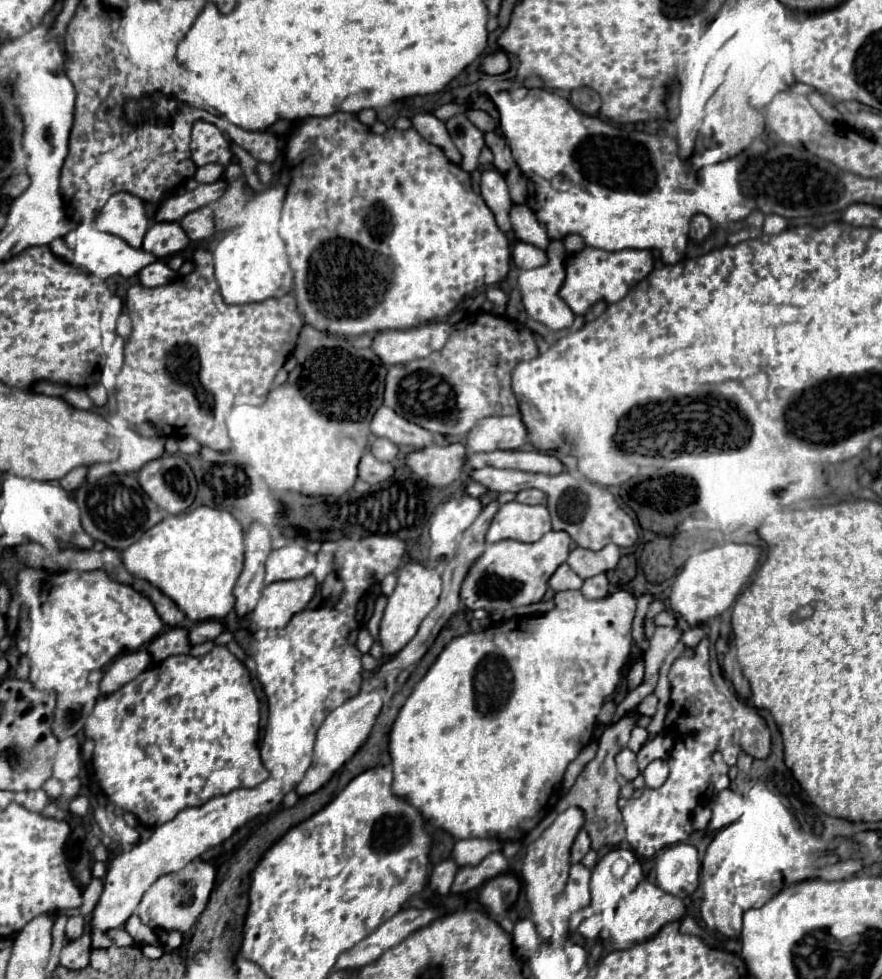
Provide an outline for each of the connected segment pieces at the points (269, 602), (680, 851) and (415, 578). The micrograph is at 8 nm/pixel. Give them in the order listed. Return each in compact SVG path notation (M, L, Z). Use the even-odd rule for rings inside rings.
M313 575L295 581L271 583L263 589L251 617L263 629L281 629L297 611L303 611L309 605L315 591L317 581Z
M687 843L671 845L661 851L655 867L657 885L681 899L689 897L699 885L701 861L697 849Z
M407 563L397 573L397 587L387 597L387 605L379 623L379 643L387 657L397 655L417 633L421 621L437 605L441 595L441 575L437 569L427 569L419 563Z

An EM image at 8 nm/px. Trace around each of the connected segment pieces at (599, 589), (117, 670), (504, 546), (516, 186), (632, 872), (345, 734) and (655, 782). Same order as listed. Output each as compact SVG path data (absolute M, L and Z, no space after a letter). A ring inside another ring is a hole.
M595 575L595 577L591 577L591 579L585 579L585 583L583 583L583 587L581 587L581 593L587 597L587 599L603 599L603 597L607 597L607 587L609 587L609 583L607 583L607 577L605 575Z
M145 649L131 651L129 655L121 655L105 669L101 679L101 695L111 695L113 691L121 689L125 683L135 679L141 671L145 671L149 663L153 661Z
M549 531L537 543L499 541L489 545L489 549L485 549L483 555L469 567L461 583L461 601L465 609L485 609L491 615L493 611L539 603L547 591L549 577L561 563L567 561L569 551L571 539L563 531Z
M517 169L507 173L507 185L509 185L509 193L515 205L523 205L525 197L527 197L527 185L523 183L525 179L521 177L521 173Z
M613 849L597 863L593 875L589 877L589 904L591 895L615 895L617 911L621 897L629 895L633 887L637 887L637 883L643 879L647 877L635 853L629 849Z
M369 691L369 693L359 693L353 699L347 699L341 707L333 709L327 719L323 721L323 725L317 731L317 741L315 741L315 755L313 755L313 763L307 769L303 781L297 785L297 793L303 797L307 793L315 793L317 789L321 789L331 777L333 773L347 761L353 757L353 753L365 743L365 739L369 737L373 723L381 711L381 693L379 691Z
M655 759L655 761L651 761L651 763L645 767L643 777L645 777L647 787L657 789L657 787L661 787L661 785L665 783L665 779L669 777L669 767L667 767L667 763L665 763L663 759Z

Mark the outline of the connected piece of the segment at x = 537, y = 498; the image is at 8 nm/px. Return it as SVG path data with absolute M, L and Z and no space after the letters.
M525 489L525 491L519 491L515 497L515 501L525 503L525 505L539 505L539 503L543 503L543 499L545 499L545 495L539 489Z

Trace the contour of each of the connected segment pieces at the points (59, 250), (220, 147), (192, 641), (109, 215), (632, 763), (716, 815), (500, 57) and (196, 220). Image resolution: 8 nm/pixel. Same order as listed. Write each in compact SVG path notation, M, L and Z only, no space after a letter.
M61 237L51 243L51 251L53 251L57 257L63 257L63 259L67 259L67 261L73 259L73 251L65 245L65 241L63 241Z
M197 121L193 125L191 151L197 167L207 163L227 165L233 157L233 153L229 151L229 141L223 137L223 133L213 123L205 123L205 121Z
M203 621L197 623L193 629L189 629L189 645L199 645L205 641L213 641L223 633L223 625L219 621Z
M115 193L103 205L97 217L97 229L117 235L131 247L141 247L149 219L145 215L143 201L131 193Z
M627 747L617 755L615 761L617 761L617 771L619 771L619 775L623 777L623 781L633 781L633 779L639 775L635 753L629 751Z
M725 789L711 803L711 811L713 811L713 817L705 829L707 835L721 827L727 827L729 823L735 823L743 815L743 797L733 789Z
M497 51L497 53L491 53L487 55L481 65L479 65L479 71L483 71L485 75L503 75L509 71L509 57L505 51Z
M203 207L193 213L187 213L179 223L181 227L185 227L185 233L189 235L191 241L205 241L215 233L211 207Z

